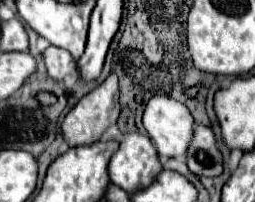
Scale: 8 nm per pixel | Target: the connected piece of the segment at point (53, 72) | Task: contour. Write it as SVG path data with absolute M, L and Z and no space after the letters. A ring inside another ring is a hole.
M49 47L45 53L45 65L49 71L49 77L55 81L61 81L67 75L77 75L77 61L71 57L69 51L59 47Z

